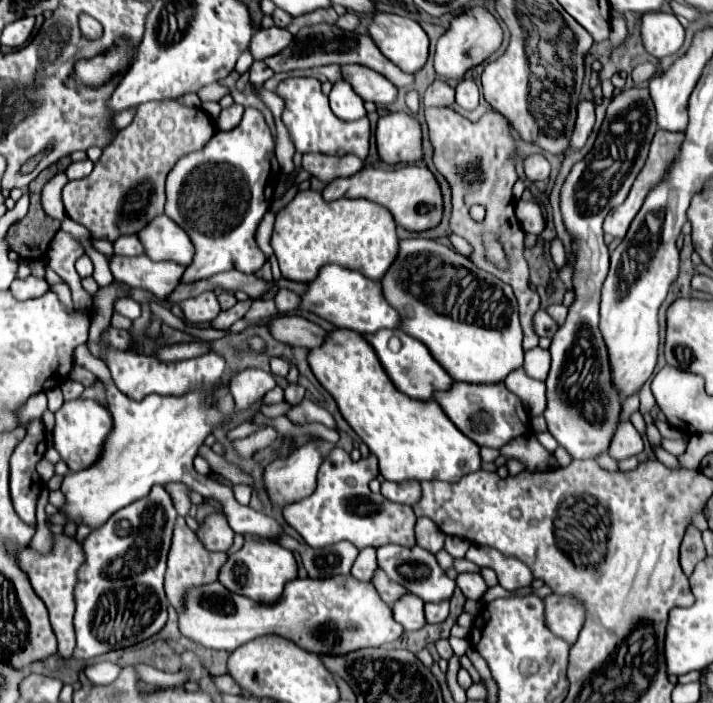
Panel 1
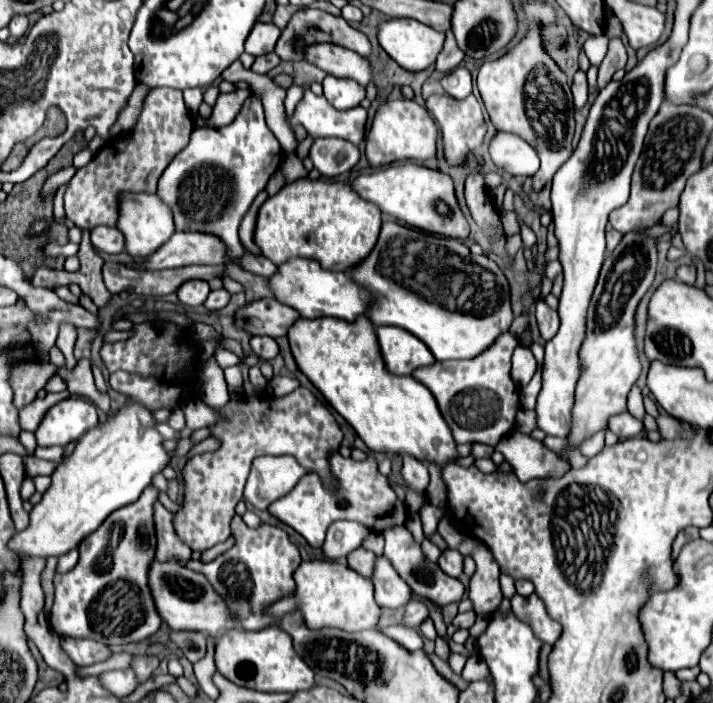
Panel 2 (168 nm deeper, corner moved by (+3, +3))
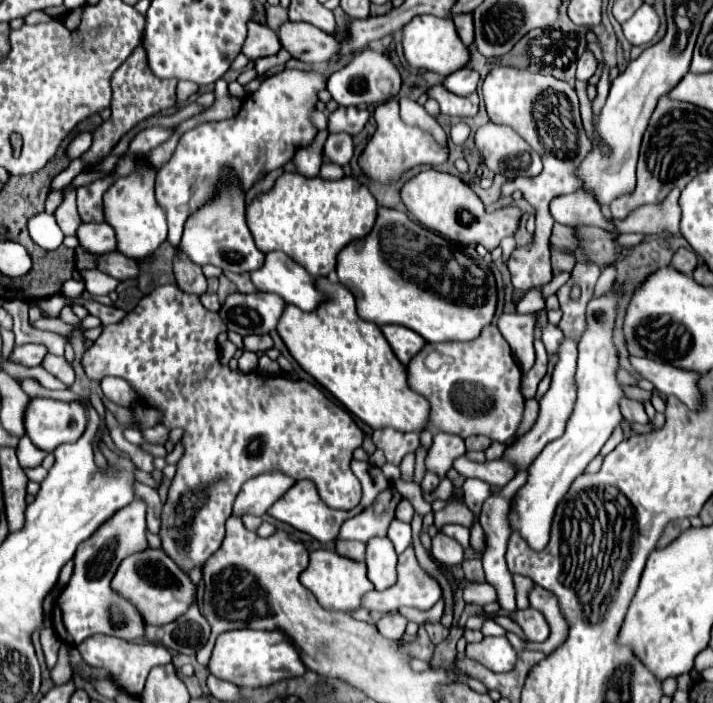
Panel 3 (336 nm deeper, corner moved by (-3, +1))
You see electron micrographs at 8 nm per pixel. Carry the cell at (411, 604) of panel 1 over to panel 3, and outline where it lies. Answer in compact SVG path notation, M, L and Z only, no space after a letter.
M372 538L372 542L366 544L368 556L368 578L374 584L376 590L386 590L396 584L396 552L388 538Z

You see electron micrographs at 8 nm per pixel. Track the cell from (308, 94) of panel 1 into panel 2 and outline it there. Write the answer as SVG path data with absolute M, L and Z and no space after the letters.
M306 88L290 122L292 126L302 124L314 138L338 136L350 140L352 144L360 144L366 132L366 110L362 106L336 110L324 100L324 96L316 96L310 88Z

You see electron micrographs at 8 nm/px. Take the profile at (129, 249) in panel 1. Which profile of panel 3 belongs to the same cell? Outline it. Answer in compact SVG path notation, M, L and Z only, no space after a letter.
M82 224L78 230L80 246L92 254L108 254L116 250L116 234L110 224Z

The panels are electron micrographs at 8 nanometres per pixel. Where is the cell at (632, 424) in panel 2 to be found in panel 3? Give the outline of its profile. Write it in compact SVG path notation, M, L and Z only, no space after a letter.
M624 398L624 402L620 402L620 410L622 410L622 416L626 422L636 422L636 424L648 424L650 422L638 400Z

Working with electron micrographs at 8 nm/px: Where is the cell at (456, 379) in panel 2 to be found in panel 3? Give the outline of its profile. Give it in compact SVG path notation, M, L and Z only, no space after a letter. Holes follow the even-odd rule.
M496 324L488 326L488 330L484 330L484 334L480 334L480 338L476 338L476 342L446 342L444 346L426 344L424 350L408 364L408 382L410 382L412 390L420 392L430 402L430 424L434 430L450 432L460 438L482 434L482 436L488 436L490 440L502 442L502 444L506 444L516 434L516 430L522 422L524 396L520 392L520 376L522 376L522 370L514 362L512 350L510 350L508 342L504 340L504 336L500 334ZM430 350L438 350L446 356L452 356L452 362L444 364L436 372L428 370L424 366L424 358L428 356Z

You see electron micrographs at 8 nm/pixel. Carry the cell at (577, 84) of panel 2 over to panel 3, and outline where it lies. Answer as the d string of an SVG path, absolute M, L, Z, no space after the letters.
M586 50L586 52L580 56L580 60L578 60L576 80L580 80L580 82L588 82L588 80L590 80L590 76L596 72L596 66L598 66L598 62L594 60L592 52L588 52L588 50Z

